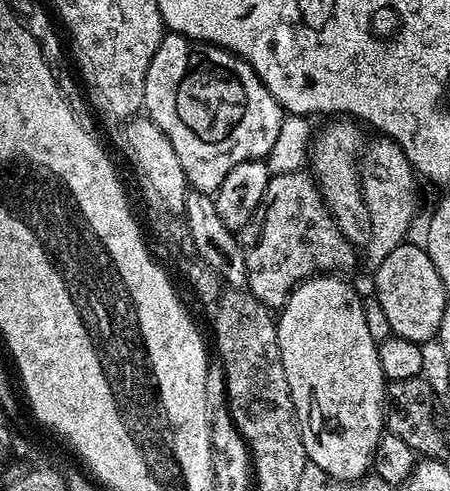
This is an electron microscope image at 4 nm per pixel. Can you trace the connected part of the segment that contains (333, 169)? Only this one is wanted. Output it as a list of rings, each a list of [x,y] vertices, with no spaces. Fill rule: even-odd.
[[[335,118],[332,124],[316,131],[310,146],[309,168],[313,173],[337,226],[347,235],[350,244],[366,245],[371,239],[371,222],[363,201],[361,157],[365,151],[364,129],[354,119]]]

